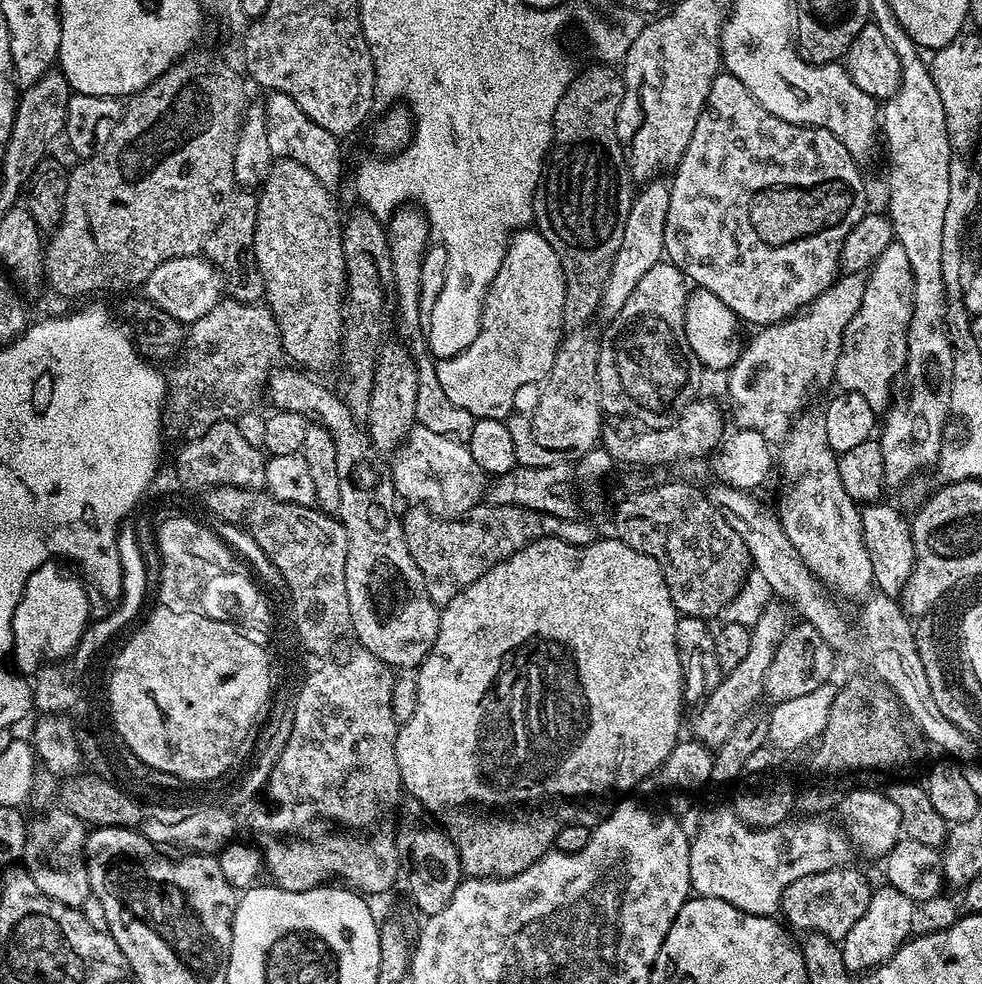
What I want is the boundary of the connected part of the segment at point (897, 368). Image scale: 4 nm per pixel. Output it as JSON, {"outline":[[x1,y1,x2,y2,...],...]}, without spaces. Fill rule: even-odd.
{"outline":[[895,242,886,246,867,275,862,304,846,326,834,380,837,385,841,384,839,387,843,391,862,394,876,413,884,414,893,399,892,383,896,375,905,371,907,362,907,330,912,318,912,271,906,250]]}

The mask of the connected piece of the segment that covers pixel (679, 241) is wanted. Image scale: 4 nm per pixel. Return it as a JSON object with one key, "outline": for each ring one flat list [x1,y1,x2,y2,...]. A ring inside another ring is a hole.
{"outline":[[721,70,710,86,706,104,698,114,698,126,694,126,694,134,690,138,690,146,686,146,684,157,674,169,676,177,670,180,670,206,666,216,666,234,664,235,664,254,671,264,684,273,695,287,710,290,735,316,740,317,745,325,765,326,782,323,790,319,800,308,814,302,823,291,835,283,840,267,840,251,846,242,846,234,854,230,854,226,869,211,868,196,864,193,864,180,860,177,857,157,851,156,842,146,842,142,830,130,811,128,808,124,786,122,774,114,770,114,750,95,727,70]]}

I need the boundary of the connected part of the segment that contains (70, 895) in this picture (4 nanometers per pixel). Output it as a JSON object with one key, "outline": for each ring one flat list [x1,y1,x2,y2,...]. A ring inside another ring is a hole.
{"outline":[[53,806,36,821,28,824,28,841,24,847,26,867,42,894,50,894,54,902,62,902,71,908,83,909,92,887,88,881,88,869,84,855,86,825,62,806]]}

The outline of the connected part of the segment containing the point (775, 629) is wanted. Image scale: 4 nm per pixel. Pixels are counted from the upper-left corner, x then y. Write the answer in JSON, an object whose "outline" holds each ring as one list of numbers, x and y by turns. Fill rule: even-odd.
{"outline":[[772,603,776,604,768,605,759,614,755,624,753,622,751,625,750,647,746,658,742,662,738,662,731,672,723,675,695,709,697,712,692,718,691,735,700,743,705,744,707,748,713,750,720,748,722,742,726,742,726,738,730,738,738,721,753,711,757,705,755,703,763,697,766,670,769,669,770,661,774,658,774,650,792,624,789,609,781,603]]}

